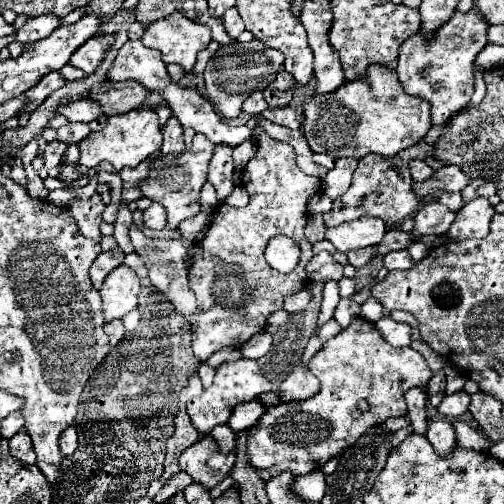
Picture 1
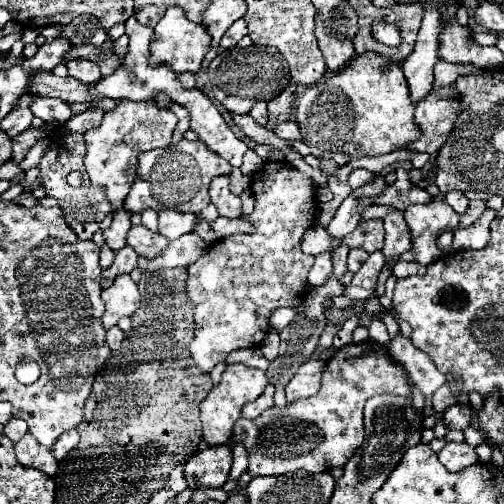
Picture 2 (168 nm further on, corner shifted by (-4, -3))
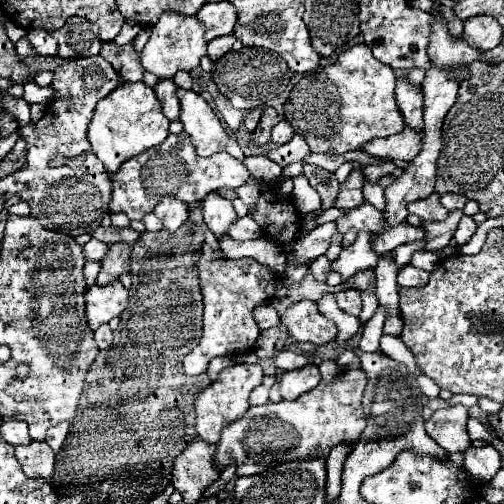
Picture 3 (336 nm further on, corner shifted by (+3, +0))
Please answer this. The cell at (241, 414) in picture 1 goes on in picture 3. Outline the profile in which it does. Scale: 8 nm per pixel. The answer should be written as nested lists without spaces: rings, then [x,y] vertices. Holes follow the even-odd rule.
[[[267,375],[267,377],[263,377],[263,383],[259,385],[259,387],[255,387],[253,389],[253,393],[251,393],[251,405],[261,405],[261,403],[267,403],[269,401],[269,389],[271,389],[271,385],[275,383],[275,377],[273,375]]]

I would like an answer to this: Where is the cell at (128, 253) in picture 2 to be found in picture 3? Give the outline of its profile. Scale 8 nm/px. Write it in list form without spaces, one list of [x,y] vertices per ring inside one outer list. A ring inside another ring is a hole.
[[[113,243],[109,245],[109,255],[101,261],[101,271],[97,277],[97,285],[109,285],[117,281],[123,273],[129,271],[131,247],[127,243]]]

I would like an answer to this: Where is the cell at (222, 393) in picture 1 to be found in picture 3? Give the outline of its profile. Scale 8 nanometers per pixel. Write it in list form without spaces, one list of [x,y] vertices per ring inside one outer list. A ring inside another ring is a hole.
[[[241,363],[241,365],[231,365],[225,367],[219,377],[207,387],[203,389],[197,397],[195,397],[195,411],[197,411],[197,423],[195,429],[199,433],[199,437],[207,443],[217,443],[221,439],[221,431],[225,429],[225,425],[237,421],[237,417],[243,417],[245,411],[249,409],[249,393],[261,385],[263,379],[263,369],[261,365],[249,365],[249,363]]]

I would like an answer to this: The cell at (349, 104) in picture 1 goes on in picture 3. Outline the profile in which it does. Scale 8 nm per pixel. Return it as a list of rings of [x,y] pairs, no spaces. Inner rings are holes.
[[[353,45],[353,49],[339,53],[335,63],[325,65],[321,71],[305,75],[289,93],[285,105],[285,119],[293,125],[295,133],[299,133],[313,153],[329,153],[341,155],[353,149],[359,149],[363,143],[375,137],[389,137],[401,133],[405,123],[395,103],[395,71],[377,61],[367,45]]]

